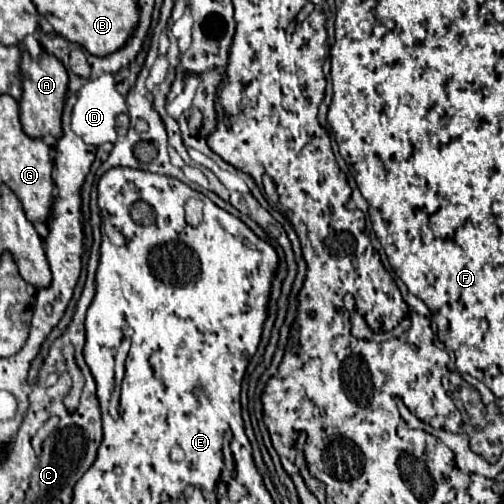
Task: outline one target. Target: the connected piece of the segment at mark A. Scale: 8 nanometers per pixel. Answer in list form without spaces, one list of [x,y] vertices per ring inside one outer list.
[[[23,53],[21,75],[23,75],[23,97],[21,97],[19,105],[21,105],[23,131],[33,139],[41,139],[45,135],[59,139],[63,135],[61,115],[63,115],[67,85],[69,85],[67,69],[63,67],[63,63],[59,59],[55,59],[49,53],[43,53],[43,57],[39,61],[33,61],[29,55]]]

